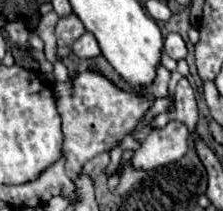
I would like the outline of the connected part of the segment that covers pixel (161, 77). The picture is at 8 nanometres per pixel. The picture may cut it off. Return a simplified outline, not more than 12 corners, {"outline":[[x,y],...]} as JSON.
{"outline":[[157,67],[153,95],[165,97],[169,85],[169,71]]}

